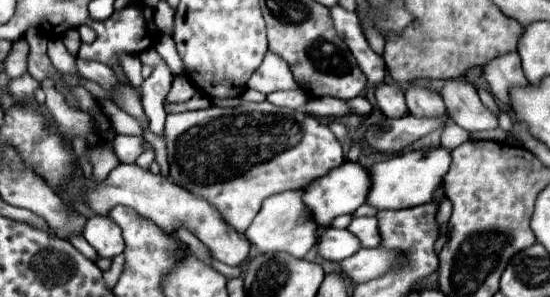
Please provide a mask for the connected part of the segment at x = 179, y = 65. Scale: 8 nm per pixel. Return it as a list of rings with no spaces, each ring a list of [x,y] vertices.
[[[164,34],[160,42],[155,46],[155,49],[166,61],[174,75],[186,75],[186,69],[177,53],[175,43],[171,35]]]

